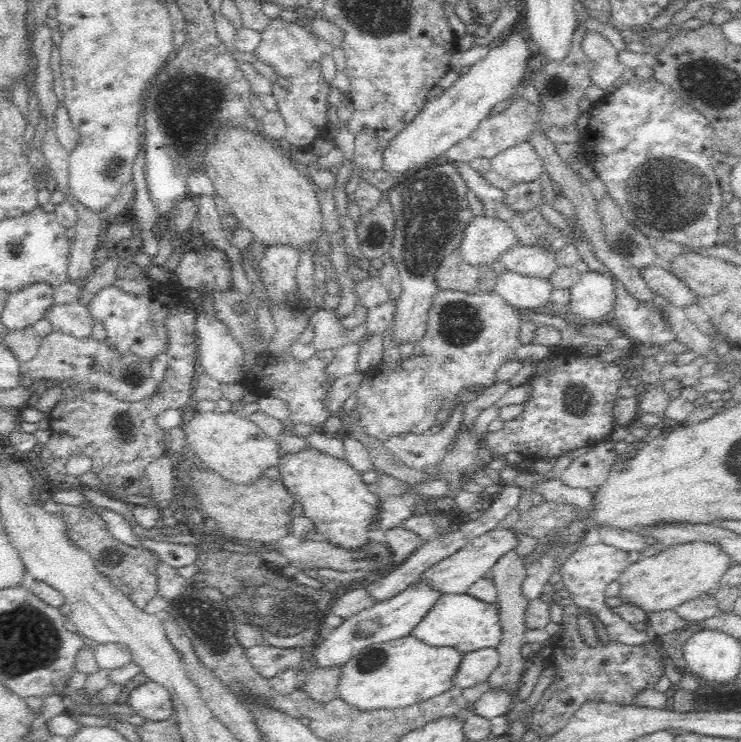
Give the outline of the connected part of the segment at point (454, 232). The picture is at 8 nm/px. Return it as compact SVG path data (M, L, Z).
M447 162L421 167L414 175L400 178L399 182L386 192L395 216L394 240L388 253L398 269L401 284L401 293L395 306L395 315L391 326L392 342L398 347L403 342L410 342L415 346L426 332L429 310L439 291L435 277L437 266L442 258L446 258L452 251L459 249L465 229L475 217L470 209L468 199L466 199L468 190L469 188L455 170L453 163Z

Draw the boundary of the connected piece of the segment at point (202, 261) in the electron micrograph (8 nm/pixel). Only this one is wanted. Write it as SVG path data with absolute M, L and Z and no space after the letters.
M210 248L205 252L192 252L187 250L180 259L175 268L175 274L178 276L179 284L185 288L192 288L200 291L207 298L214 291L225 291L232 287L232 273L230 263L224 252Z

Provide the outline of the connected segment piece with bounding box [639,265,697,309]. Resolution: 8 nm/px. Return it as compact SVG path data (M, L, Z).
M652 265L639 269L639 273L651 288L651 291L662 296L662 298L666 298L668 302L683 309L688 305L697 304L696 295L669 268Z

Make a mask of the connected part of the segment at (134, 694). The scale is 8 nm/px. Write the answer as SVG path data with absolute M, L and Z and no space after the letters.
M150 680L129 693L127 704L146 721L160 722L171 719L174 714L168 690Z

